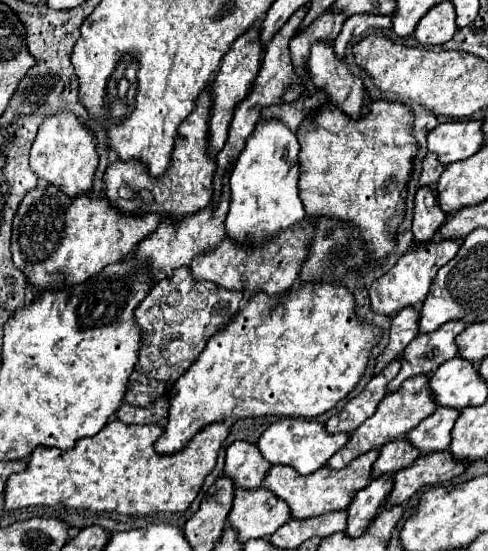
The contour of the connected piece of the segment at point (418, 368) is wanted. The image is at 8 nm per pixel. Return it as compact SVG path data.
M449 321L441 325L437 331L417 335L401 355L401 371L399 375L387 385L393 393L401 387L405 379L415 375L431 375L441 363L457 357L455 337L465 329L463 321Z

